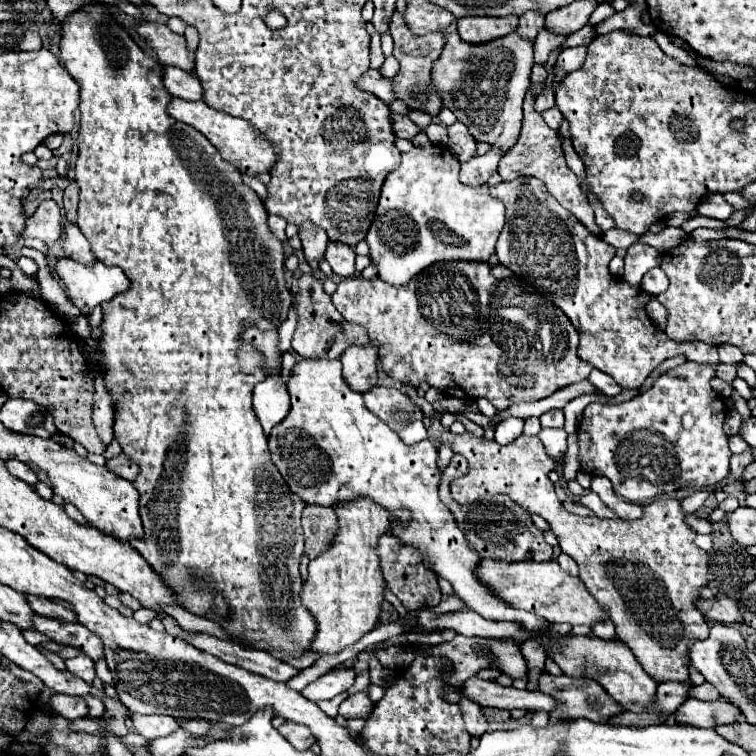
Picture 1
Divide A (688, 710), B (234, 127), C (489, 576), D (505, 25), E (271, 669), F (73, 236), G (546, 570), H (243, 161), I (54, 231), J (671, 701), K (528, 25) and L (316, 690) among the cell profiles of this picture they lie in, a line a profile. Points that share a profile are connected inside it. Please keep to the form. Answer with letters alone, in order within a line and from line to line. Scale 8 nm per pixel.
A
B H
C G
D
E
F
I
J
K
L

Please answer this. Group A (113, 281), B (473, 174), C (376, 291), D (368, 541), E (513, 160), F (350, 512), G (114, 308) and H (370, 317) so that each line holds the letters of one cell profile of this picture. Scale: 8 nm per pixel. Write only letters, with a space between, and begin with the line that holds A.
A
B
C H
D F
E
G

